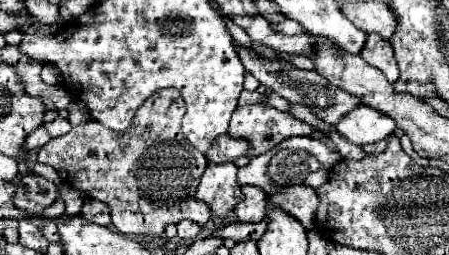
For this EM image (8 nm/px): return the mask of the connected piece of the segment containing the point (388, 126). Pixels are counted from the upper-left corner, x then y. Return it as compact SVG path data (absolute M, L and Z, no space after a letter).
M360 106L348 112L336 128L344 138L362 146L368 142L384 140L388 134L394 132L396 124L388 116L382 116L382 112L374 112L374 108L370 106Z

